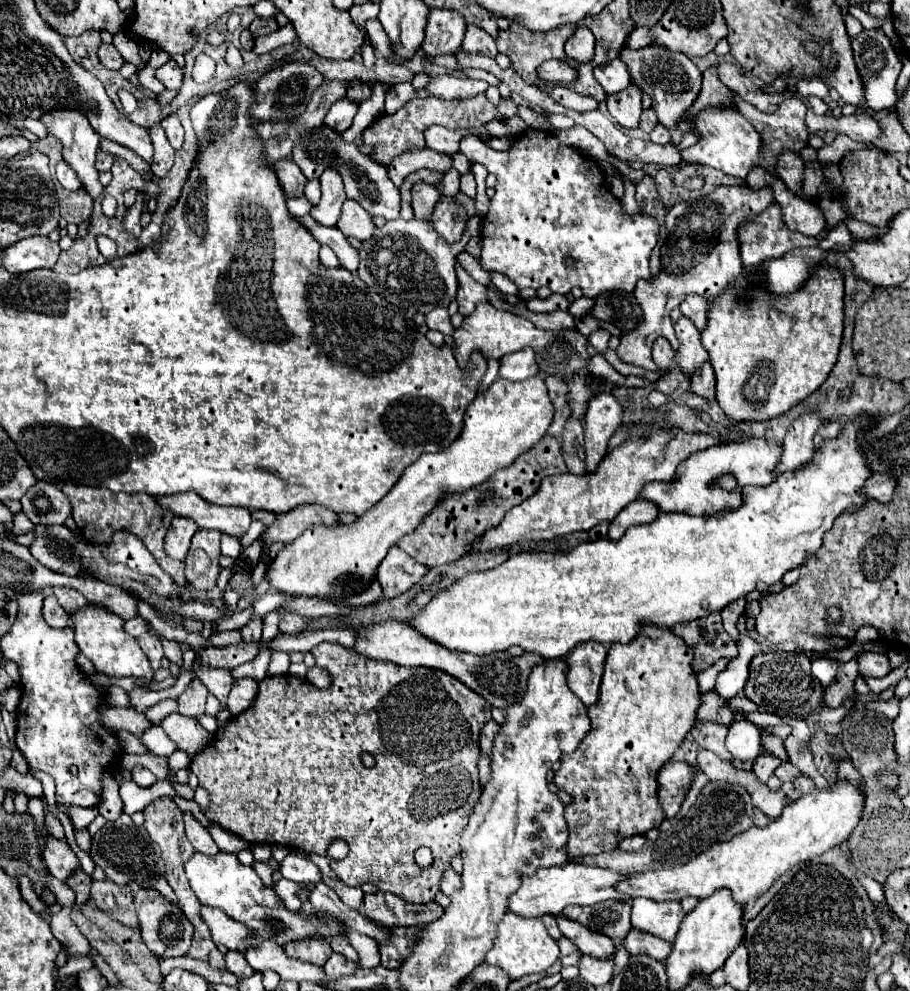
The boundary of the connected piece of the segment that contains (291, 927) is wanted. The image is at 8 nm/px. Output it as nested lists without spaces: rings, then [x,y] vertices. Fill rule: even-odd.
[[[196,852],[186,862],[186,876],[202,906],[220,908],[232,920],[246,924],[246,928],[250,930],[248,934],[250,946],[260,946],[264,940],[272,940],[280,946],[286,946],[302,938],[304,940],[306,938],[326,938],[330,942],[334,936],[346,936],[344,924],[332,914],[316,912],[316,916],[304,916],[304,914],[288,910],[284,902],[278,898],[278,894],[274,892],[274,888],[264,886],[264,882],[254,872],[254,868],[244,866],[236,854],[218,852],[216,856],[206,856],[206,854]]]

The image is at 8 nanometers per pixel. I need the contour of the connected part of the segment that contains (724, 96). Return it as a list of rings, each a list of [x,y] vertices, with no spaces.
[[[711,66],[704,71],[702,90],[700,90],[696,102],[688,108],[686,118],[698,116],[702,110],[706,110],[706,106],[712,106],[712,108],[732,106],[734,108],[734,92],[728,92],[726,86],[722,86],[722,82],[718,80],[716,66]]]

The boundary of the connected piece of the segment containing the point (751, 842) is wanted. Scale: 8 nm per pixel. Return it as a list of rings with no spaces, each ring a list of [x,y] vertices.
[[[834,782],[826,790],[818,790],[814,796],[808,794],[798,798],[782,812],[778,822],[770,822],[766,828],[752,826],[750,830],[734,836],[728,842],[714,844],[710,850],[694,858],[684,866],[672,870],[654,870],[646,874],[632,874],[618,884],[620,892],[626,892],[632,898],[650,898],[650,900],[682,900],[684,896],[694,896],[698,900],[710,896],[718,888],[728,888],[734,894],[736,902],[748,906],[758,896],[762,896],[774,880],[792,870],[798,864],[810,862],[822,852],[848,840],[852,830],[862,818],[866,804],[866,788],[858,788],[850,782]]]

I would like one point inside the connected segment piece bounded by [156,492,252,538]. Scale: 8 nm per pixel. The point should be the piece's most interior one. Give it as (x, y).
(234, 521)

